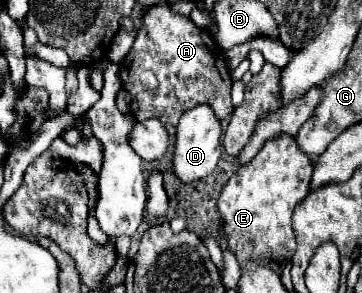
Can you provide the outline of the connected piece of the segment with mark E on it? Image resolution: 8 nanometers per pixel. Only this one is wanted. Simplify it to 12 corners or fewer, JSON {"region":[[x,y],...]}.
{"region":[[279,135],[227,181],[217,209],[241,265],[277,273],[313,159]]}

